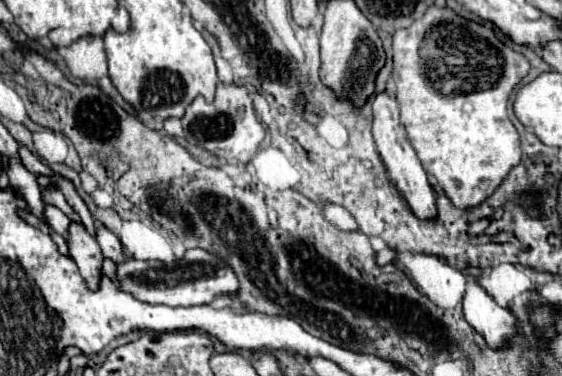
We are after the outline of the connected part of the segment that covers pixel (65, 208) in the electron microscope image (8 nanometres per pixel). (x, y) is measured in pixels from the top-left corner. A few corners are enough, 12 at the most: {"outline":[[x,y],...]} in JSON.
{"outline":[[43,189],[46,204],[63,211],[70,220],[81,223],[79,215],[69,206],[62,192]]}

